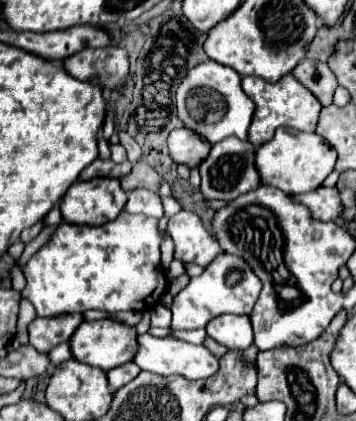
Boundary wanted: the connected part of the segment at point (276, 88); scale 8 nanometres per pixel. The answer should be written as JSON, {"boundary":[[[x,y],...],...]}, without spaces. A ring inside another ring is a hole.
{"boundary":[[[292,74],[282,76],[278,82],[266,82],[256,76],[244,76],[242,88],[256,104],[256,112],[254,112],[254,118],[252,118],[252,124],[248,130],[248,140],[256,148],[262,146],[264,142],[268,142],[274,136],[276,128],[280,128],[280,126],[290,126],[300,132],[314,132],[316,130],[318,114],[320,114],[322,106],[318,102],[318,98],[308,88],[304,88]]]}

